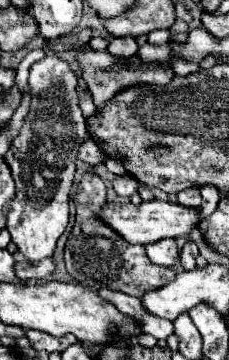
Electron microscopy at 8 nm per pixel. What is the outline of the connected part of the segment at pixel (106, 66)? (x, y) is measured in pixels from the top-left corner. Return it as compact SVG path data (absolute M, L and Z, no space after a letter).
M80 48L78 54L76 54L76 62L82 70L82 78L94 98L94 104L96 108L102 108L116 92L120 92L122 88L126 86L132 86L132 84L168 84L174 76L174 72L170 68L134 68L130 64L126 64L124 58L116 58L112 56L110 52L98 52L98 50L90 50L90 48Z

